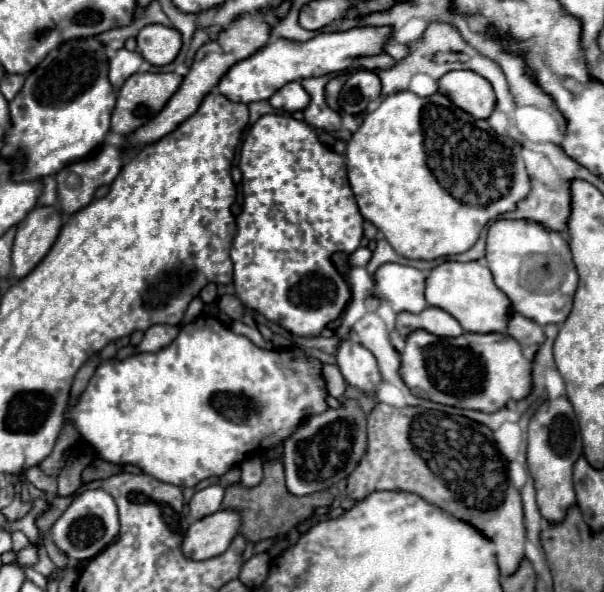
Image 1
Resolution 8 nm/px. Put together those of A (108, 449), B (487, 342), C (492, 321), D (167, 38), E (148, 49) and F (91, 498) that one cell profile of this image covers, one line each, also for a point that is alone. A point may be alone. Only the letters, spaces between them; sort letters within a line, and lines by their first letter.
A
B
C
D E
F

